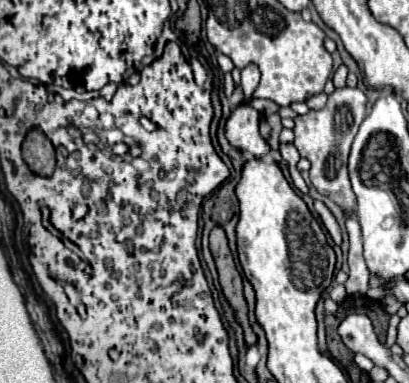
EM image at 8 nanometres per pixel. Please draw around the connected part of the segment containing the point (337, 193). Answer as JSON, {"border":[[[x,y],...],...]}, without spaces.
{"border":[[[350,87],[336,89],[328,97],[328,103],[322,111],[310,111],[308,115],[296,117],[294,147],[298,149],[300,157],[306,157],[312,163],[310,181],[320,195],[330,197],[344,213],[356,211],[356,195],[348,179],[346,161],[352,139],[364,117],[366,117],[366,95],[360,89],[350,89]]]}

